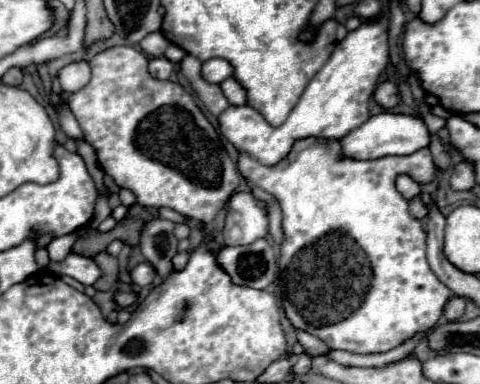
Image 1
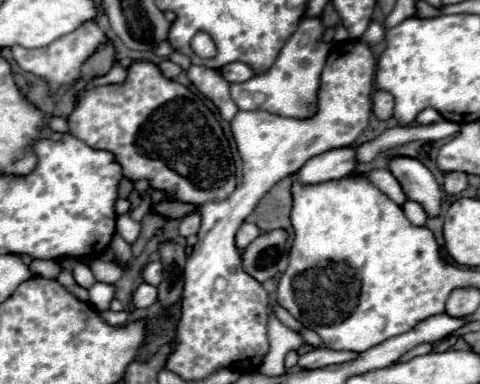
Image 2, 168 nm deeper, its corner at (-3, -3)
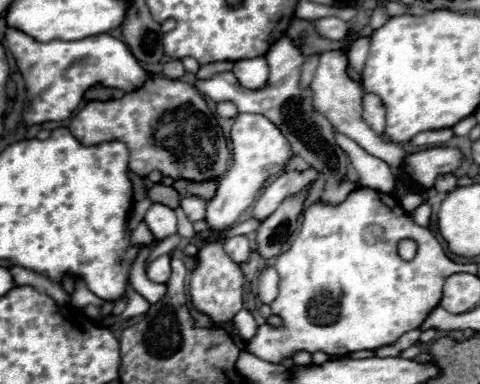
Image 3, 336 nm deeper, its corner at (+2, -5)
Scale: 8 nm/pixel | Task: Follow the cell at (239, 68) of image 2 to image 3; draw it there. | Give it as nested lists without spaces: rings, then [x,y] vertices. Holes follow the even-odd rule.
[[[252,58],[252,60],[238,60],[234,62],[232,74],[236,80],[250,90],[260,90],[266,86],[268,80],[268,64],[266,58]]]

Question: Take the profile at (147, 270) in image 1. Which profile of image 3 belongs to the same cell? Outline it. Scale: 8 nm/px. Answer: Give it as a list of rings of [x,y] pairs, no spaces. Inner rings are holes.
[[[164,254],[164,256],[158,256],[156,260],[152,260],[146,268],[146,274],[152,282],[166,282],[168,280],[168,274],[170,274],[170,256]]]

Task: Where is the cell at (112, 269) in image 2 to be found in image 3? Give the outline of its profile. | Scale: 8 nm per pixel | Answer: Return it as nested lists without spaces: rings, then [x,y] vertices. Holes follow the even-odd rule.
[[[141,221],[137,228],[132,231],[130,241],[132,245],[146,245],[154,242],[154,238],[144,221]]]

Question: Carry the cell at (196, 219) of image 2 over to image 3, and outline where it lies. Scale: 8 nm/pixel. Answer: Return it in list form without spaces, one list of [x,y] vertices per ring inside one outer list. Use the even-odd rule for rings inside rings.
[[[184,198],[184,200],[180,202],[180,206],[182,206],[184,214],[188,216],[188,220],[190,220],[192,224],[204,218],[204,206],[206,206],[204,200],[200,200],[200,198]]]

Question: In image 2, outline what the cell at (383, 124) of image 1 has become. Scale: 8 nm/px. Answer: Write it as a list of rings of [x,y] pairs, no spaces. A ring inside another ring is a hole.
[[[335,148],[329,152],[323,152],[319,156],[313,156],[307,160],[297,172],[295,178],[299,184],[313,186],[329,180],[345,178],[355,168],[355,150],[353,148]]]

